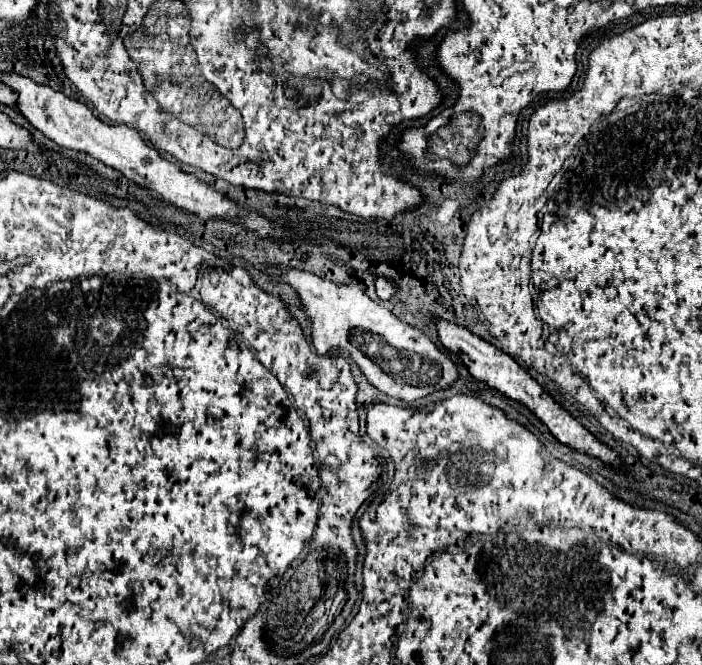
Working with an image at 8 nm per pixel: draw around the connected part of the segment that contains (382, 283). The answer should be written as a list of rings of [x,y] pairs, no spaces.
[[[375,276],[373,280],[375,280],[377,296],[379,296],[381,300],[391,300],[391,298],[399,292],[397,282],[395,282],[395,280],[391,280],[391,278],[385,278],[385,276]]]

